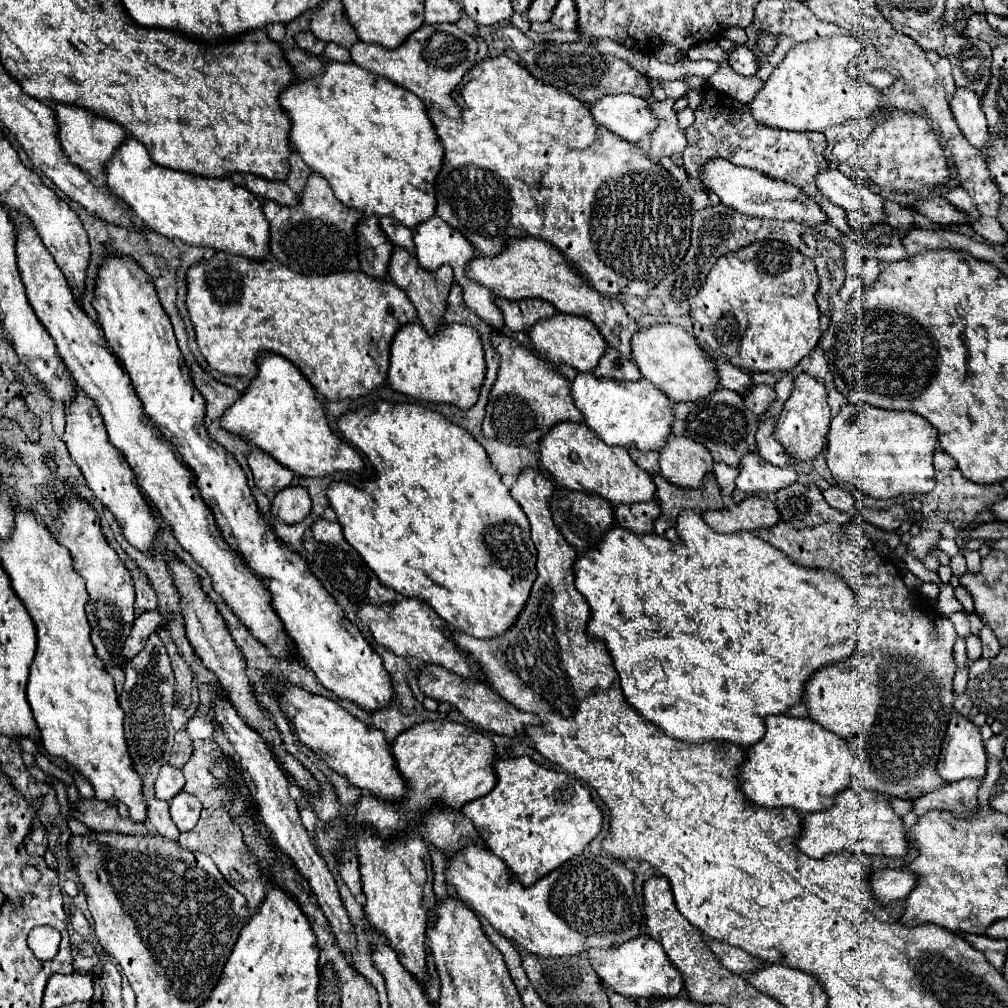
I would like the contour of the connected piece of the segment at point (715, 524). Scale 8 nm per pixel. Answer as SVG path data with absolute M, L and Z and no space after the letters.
M749 496L733 508L703 512L703 520L717 532L753 532L757 528L775 526L779 522L779 512L769 498Z

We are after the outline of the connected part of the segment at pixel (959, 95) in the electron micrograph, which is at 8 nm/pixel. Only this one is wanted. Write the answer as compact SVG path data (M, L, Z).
M955 88L955 92L947 96L947 102L963 136L975 148L983 148L987 144L989 132L987 132L985 114L979 106L979 96L969 88Z

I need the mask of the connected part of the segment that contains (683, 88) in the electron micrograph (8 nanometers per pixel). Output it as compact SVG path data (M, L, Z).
M665 80L665 82L663 82L663 90L665 90L665 94L667 94L669 98L677 100L679 96L683 96L683 94L689 92L689 86L687 86L685 82L681 82L681 80Z

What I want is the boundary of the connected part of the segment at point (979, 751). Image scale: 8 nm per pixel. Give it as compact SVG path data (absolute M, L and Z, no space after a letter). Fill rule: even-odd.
M959 714L949 720L941 744L937 774L945 782L957 782L963 778L983 780L987 774L987 756L979 728Z

